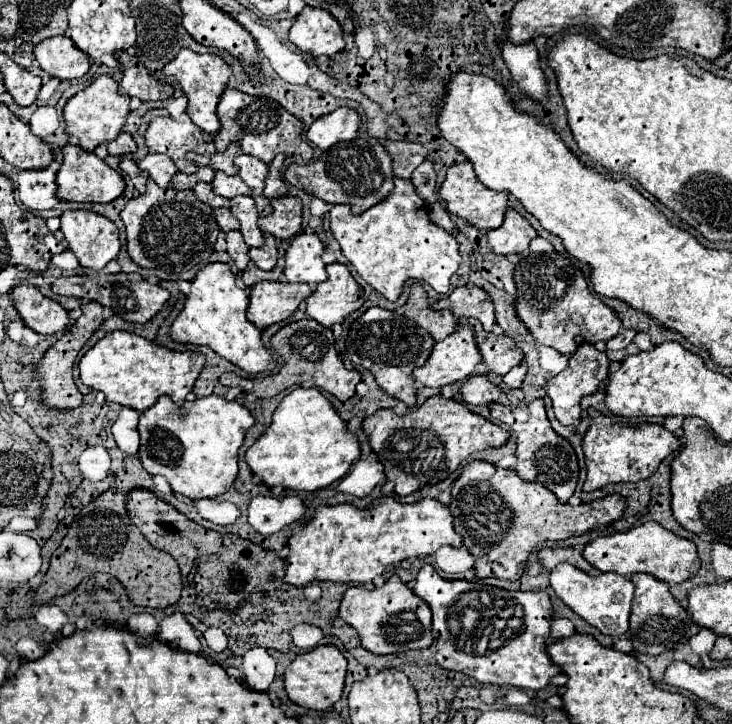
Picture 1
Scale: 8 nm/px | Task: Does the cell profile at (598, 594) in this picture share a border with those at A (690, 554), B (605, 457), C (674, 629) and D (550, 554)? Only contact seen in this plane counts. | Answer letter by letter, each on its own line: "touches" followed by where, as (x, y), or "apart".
A: touches (617, 573)
B: apart
C: touches (630, 604)
D: touches (577, 567)

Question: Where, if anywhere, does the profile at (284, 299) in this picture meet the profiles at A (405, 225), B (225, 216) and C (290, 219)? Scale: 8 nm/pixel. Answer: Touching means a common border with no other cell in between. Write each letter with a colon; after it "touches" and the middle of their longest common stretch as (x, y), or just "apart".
A: apart
B: apart
C: apart

